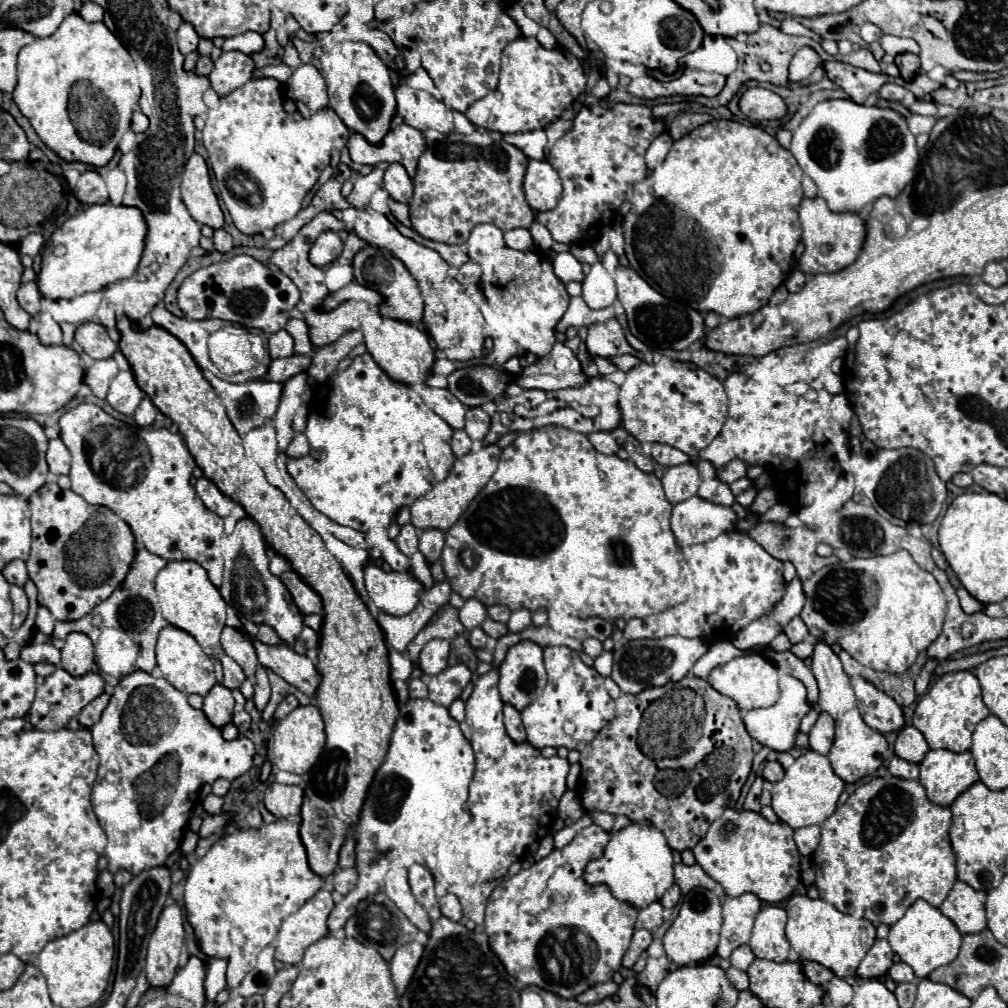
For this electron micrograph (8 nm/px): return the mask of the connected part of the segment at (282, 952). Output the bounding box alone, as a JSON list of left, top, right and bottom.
[276,890,336,966]

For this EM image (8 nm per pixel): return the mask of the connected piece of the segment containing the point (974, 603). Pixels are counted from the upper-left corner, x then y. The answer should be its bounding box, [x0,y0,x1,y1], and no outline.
[948,572,984,614]

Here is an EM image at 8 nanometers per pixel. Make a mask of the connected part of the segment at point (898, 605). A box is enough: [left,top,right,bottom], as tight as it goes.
[800,550,946,674]

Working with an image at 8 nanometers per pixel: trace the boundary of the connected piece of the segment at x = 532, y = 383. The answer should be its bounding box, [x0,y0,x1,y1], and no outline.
[504,342,586,390]

